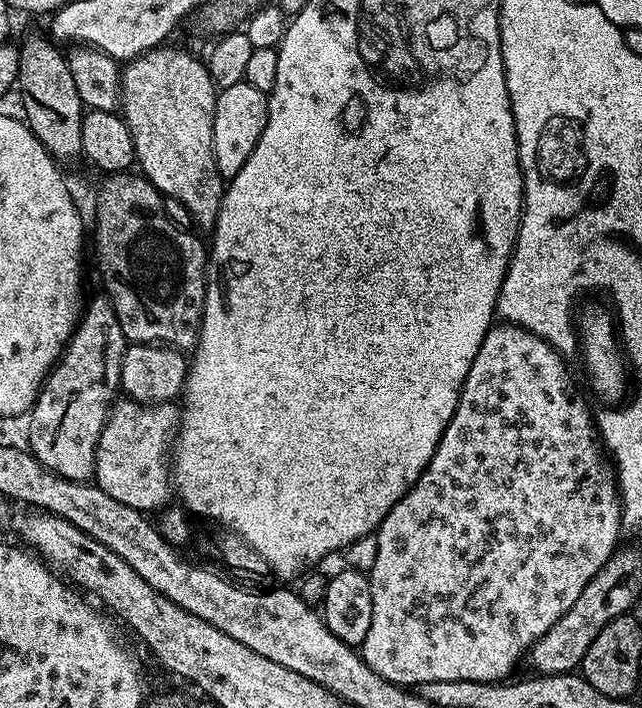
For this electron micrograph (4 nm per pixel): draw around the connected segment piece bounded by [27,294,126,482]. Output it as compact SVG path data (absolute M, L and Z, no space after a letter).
M106 294L99 295L89 304L87 301L64 355L49 372L27 417L27 447L40 464L62 478L85 482L96 474L98 438L108 420L110 406L116 403L121 391L120 375L126 347L114 302Z

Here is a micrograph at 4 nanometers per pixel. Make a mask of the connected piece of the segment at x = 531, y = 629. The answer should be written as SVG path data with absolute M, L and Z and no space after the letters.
M500 322L488 329L482 346L470 366L470 374L466 374L466 382L460 391L458 406L454 410L454 414L450 418L442 438L438 442L434 458L430 458L426 470L418 478L418 482L395 504L390 510L390 514L386 514L386 518L374 533L378 542L378 558L374 558L374 566L368 577L370 592L373 595L373 618L370 620L370 628L362 645L362 655L365 662L374 671L382 674L382 678L386 678L390 682L401 686L419 686L426 682L448 682L450 680L491 680L500 682L505 678L511 677L515 673L512 671L515 670L516 663L523 656L525 659L526 653L531 649L533 642L538 638L542 638L542 634L546 634L546 630L550 630L550 626L554 626L554 622L558 622L558 618L562 618L562 614L566 614L566 610L570 610L570 606L574 606L574 601L578 598L578 594L582 594L582 590L586 590L586 586L596 577L598 570L611 558L613 552L617 551L618 545L621 543L621 541L619 542L620 532L622 533L620 490L616 487L616 474L613 465L606 459L605 449L601 445L600 437L596 430L593 409L588 409L588 404L583 400L583 395L579 391L570 392L570 396L564 396L560 392L562 378L544 378L544 348L546 346L547 343L544 340L541 344L538 344L538 337L534 333L525 328L519 328L516 324Z

